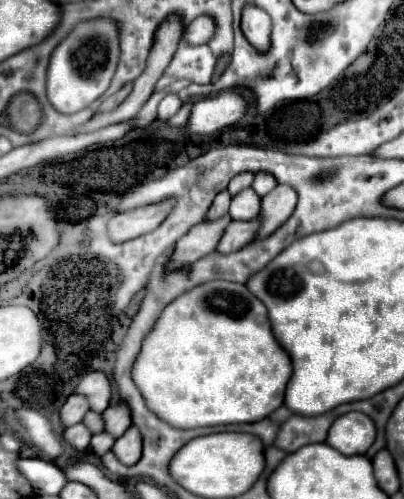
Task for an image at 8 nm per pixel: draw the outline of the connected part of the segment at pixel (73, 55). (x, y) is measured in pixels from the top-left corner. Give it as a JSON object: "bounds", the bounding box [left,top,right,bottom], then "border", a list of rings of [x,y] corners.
{"bounds":[48,19,120,113],"border":[[[110,19],[84,21],[74,27],[66,41],[62,41],[50,59],[48,69],[48,99],[60,113],[78,113],[96,101],[110,87],[120,59],[118,29]]]}

